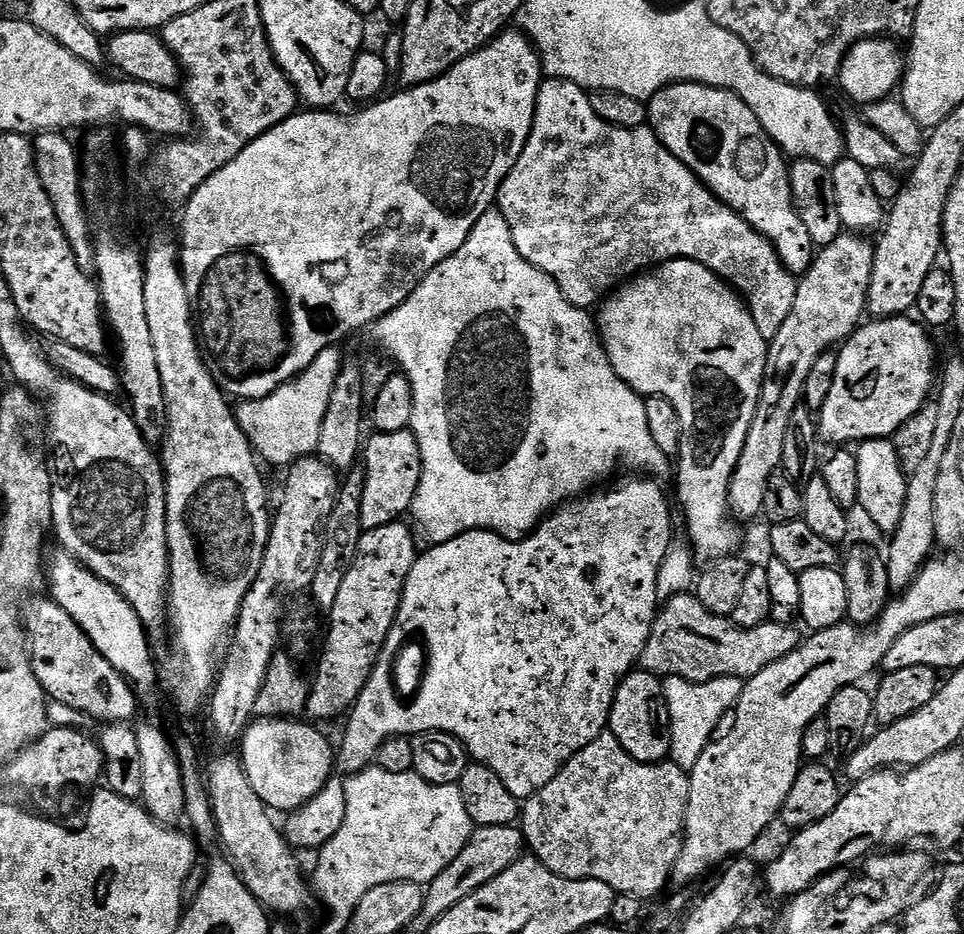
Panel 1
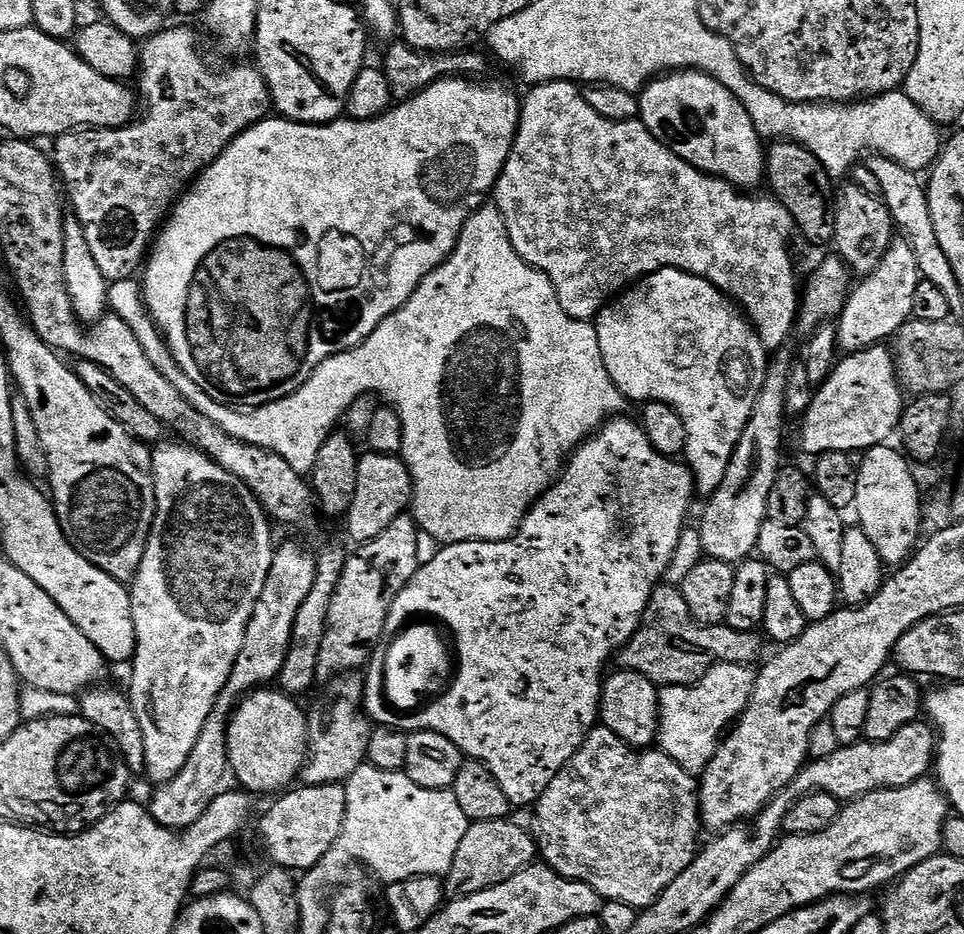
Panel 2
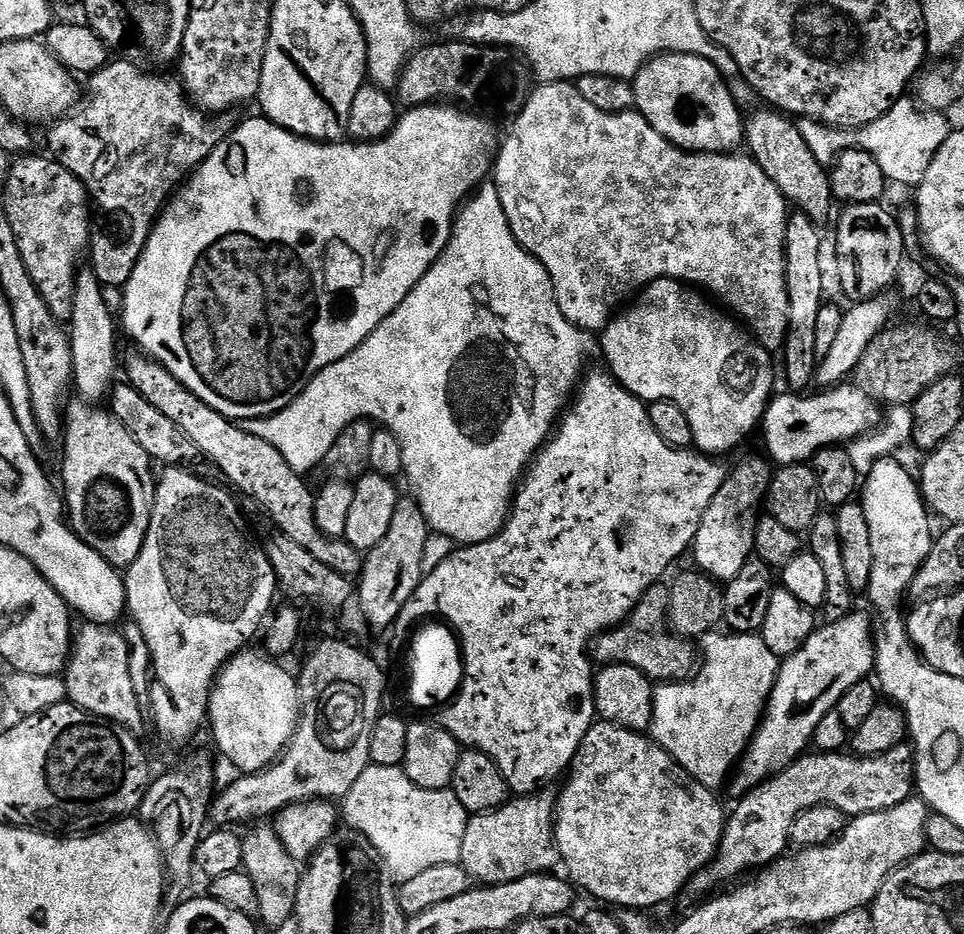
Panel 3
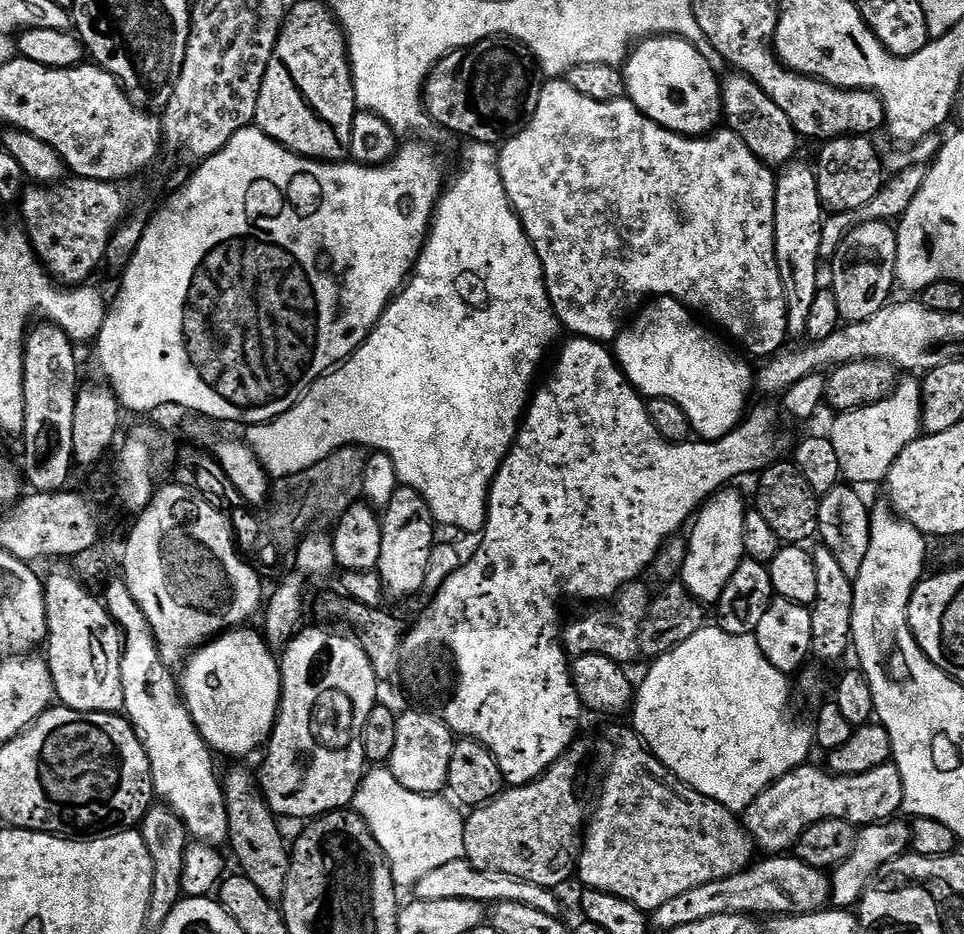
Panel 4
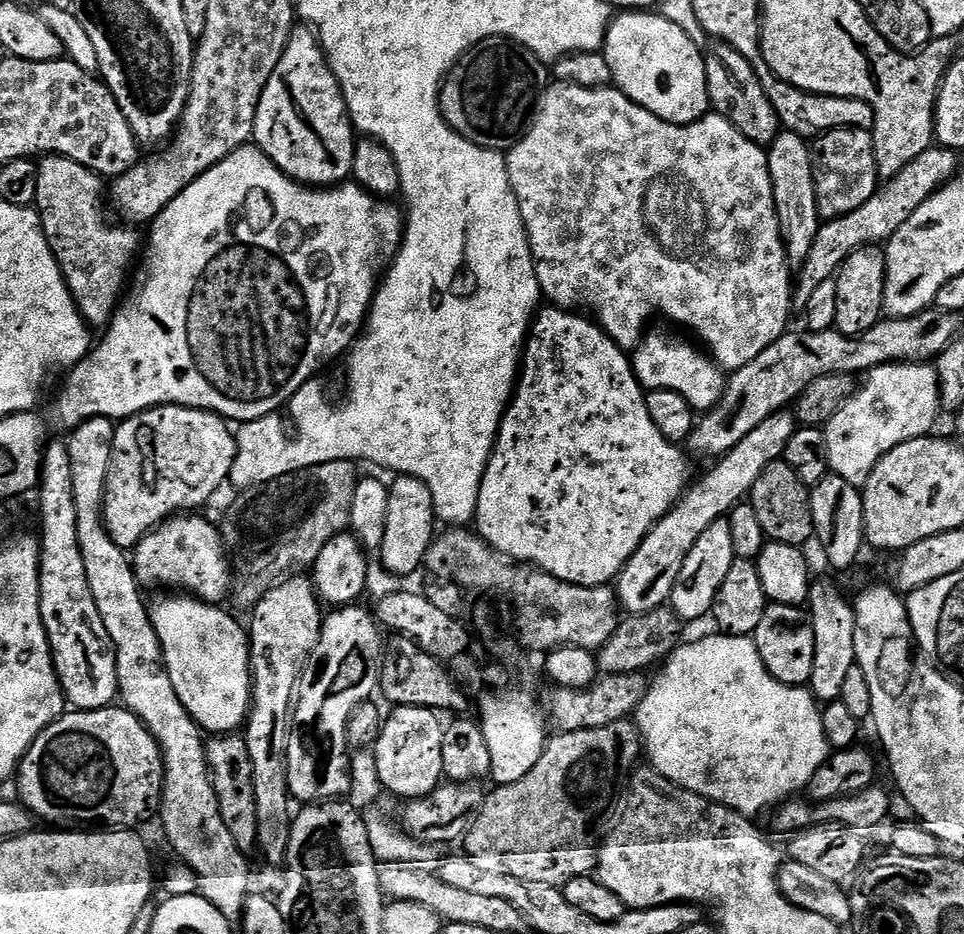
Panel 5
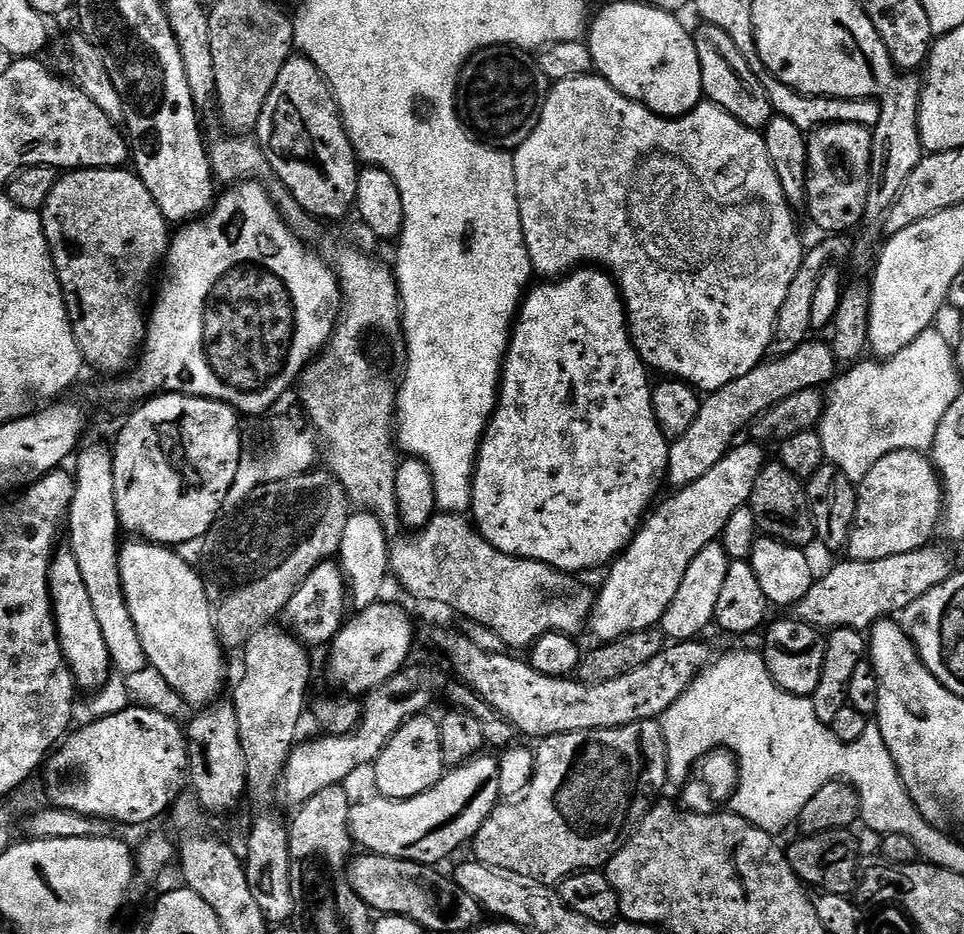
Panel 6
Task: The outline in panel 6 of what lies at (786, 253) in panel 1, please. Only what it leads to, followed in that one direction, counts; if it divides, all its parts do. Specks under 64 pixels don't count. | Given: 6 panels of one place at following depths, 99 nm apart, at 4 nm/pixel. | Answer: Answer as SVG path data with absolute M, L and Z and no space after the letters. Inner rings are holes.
M642 2L608 4L597 16L595 13L586 33L586 43L595 71L626 98L635 100L637 104L645 104L652 112L669 118L692 112L705 99L702 70L698 66L698 50L692 41L693 33L687 32L676 19L673 13L651 8Z

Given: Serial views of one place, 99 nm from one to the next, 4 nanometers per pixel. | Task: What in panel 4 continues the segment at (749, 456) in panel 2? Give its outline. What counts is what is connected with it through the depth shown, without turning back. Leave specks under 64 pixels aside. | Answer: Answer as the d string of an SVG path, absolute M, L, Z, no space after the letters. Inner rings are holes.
M728 486L708 497L691 521L692 533L686 536L684 564L680 567L678 580L694 599L705 606L718 603L726 582L730 582L734 570L738 570L740 561L745 559L742 526L746 505L734 489Z

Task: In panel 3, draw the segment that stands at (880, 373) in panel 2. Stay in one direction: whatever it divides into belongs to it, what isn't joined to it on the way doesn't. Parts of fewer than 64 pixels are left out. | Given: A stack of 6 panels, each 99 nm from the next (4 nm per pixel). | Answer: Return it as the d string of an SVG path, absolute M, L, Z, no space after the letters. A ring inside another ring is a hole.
M841 382L819 394L821 396L776 394L769 399L762 417L762 429L764 428L764 448L768 451L766 456L773 465L811 461L824 448L856 440L881 423L882 412L879 412L881 409L877 401L870 399L855 383Z

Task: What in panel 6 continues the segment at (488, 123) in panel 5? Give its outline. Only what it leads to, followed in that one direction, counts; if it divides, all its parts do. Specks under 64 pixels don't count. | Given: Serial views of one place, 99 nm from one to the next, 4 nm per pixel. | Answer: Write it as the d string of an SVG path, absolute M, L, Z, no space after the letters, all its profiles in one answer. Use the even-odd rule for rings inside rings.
M511 46L481 48L468 57L460 72L458 107L465 125L501 150L520 148L534 134L548 97L550 82L539 63L528 56L531 55L527 51Z

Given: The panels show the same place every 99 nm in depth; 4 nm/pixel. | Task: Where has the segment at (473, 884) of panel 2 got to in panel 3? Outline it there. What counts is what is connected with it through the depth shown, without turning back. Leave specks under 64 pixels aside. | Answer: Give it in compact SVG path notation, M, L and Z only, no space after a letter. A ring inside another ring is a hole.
M541 790L535 794L520 794L509 799L493 812L473 815L462 838L459 865L465 868L480 886L505 884L518 878L539 876L553 871L560 864L556 848L556 796Z

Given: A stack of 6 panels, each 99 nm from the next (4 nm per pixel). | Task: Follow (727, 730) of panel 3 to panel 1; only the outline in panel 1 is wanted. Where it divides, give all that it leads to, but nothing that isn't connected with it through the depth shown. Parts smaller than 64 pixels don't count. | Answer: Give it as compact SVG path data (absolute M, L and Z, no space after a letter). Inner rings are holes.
M670 676L663 681L664 697L668 703L668 713L672 723L671 763L690 770L698 762L702 750L711 744L717 735L720 723L735 709L744 693L745 681L738 678L714 678L710 682L695 684L683 680L681 676Z

